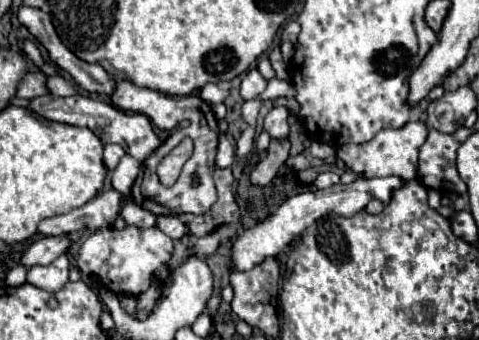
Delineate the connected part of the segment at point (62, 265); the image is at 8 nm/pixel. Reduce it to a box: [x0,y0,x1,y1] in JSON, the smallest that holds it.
[28,255,68,293]

